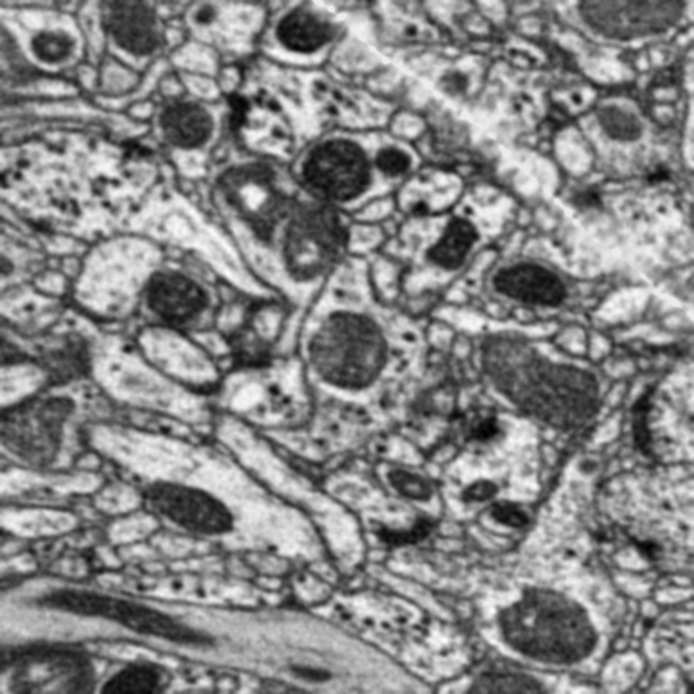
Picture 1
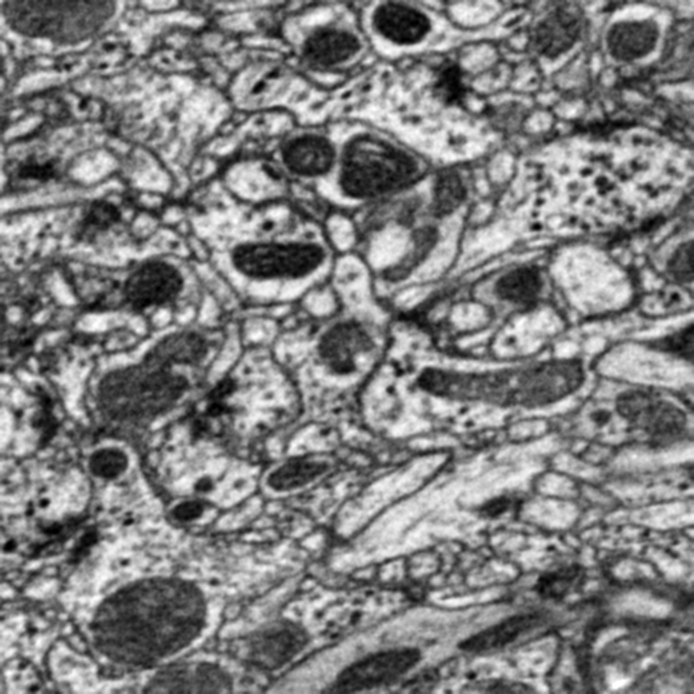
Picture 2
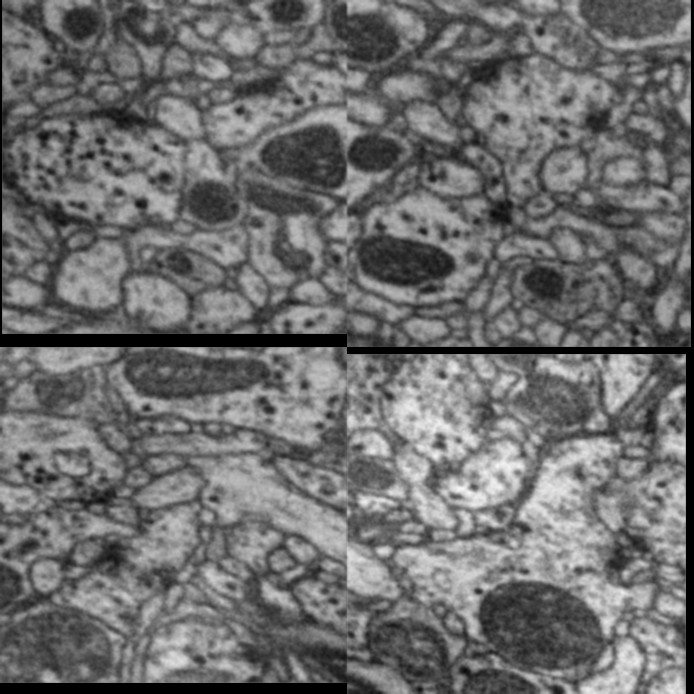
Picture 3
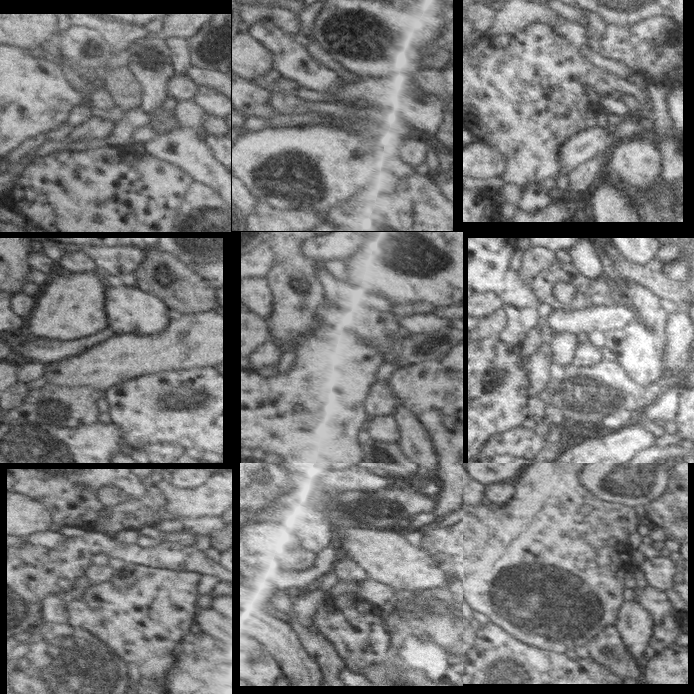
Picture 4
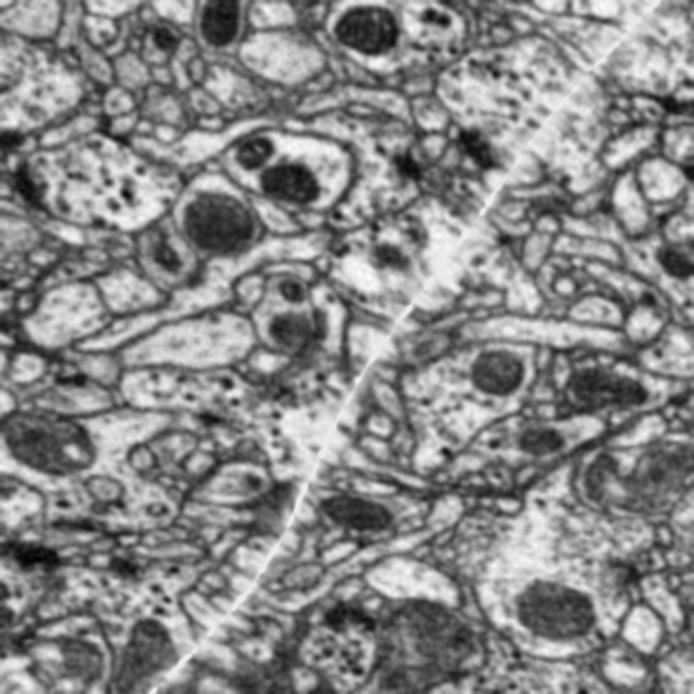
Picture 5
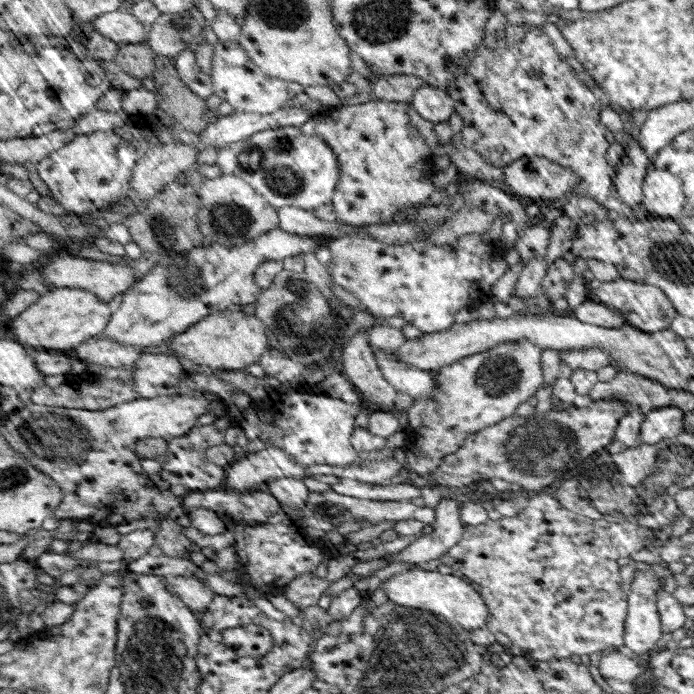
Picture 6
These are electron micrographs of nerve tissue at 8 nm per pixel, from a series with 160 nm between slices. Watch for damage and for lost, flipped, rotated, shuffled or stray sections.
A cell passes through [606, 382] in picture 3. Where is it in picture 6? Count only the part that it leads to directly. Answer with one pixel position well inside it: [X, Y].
[646, 307]

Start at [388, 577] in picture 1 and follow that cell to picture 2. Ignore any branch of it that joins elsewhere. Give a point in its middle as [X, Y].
[261, 617]

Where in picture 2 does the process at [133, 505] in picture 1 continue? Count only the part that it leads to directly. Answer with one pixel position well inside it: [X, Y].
[550, 484]

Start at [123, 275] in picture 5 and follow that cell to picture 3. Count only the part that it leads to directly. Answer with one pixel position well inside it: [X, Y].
[158, 301]

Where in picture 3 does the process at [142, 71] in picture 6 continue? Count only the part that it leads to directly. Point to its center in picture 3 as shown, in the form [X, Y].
[124, 62]

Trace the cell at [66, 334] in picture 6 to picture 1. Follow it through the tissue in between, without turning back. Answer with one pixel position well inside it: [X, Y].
[115, 272]

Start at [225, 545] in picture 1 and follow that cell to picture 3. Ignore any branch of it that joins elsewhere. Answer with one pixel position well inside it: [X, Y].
[244, 487]

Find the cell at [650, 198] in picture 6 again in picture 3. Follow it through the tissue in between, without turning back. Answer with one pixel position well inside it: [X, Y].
[622, 171]

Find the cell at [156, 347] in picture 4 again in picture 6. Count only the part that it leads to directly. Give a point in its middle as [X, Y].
[231, 341]

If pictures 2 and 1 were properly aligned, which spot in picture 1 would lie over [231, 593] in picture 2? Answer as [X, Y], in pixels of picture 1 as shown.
[467, 597]

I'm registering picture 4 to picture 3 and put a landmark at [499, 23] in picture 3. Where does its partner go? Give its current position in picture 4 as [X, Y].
[492, 7]

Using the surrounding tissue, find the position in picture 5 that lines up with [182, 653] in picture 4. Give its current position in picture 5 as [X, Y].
[177, 648]

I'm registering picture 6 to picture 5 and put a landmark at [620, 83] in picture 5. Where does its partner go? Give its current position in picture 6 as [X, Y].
[617, 88]

